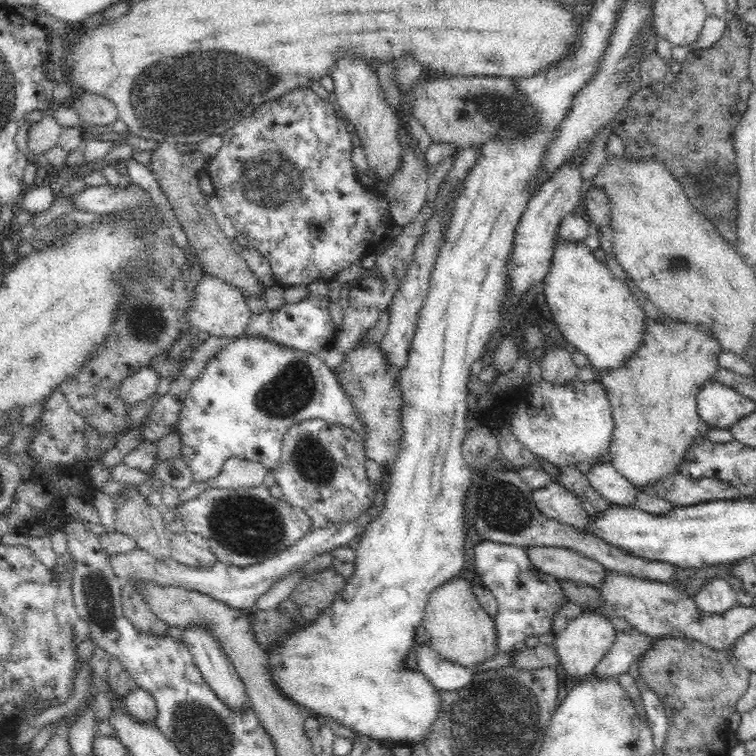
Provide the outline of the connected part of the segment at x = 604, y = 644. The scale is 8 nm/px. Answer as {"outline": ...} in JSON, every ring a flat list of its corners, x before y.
{"outline":[[584,611,573,617,566,628,562,629,553,639,553,647,558,657,558,668,562,677,577,676,578,678,593,674,600,660,610,650,616,631,610,623,610,618,600,616,593,611]]}

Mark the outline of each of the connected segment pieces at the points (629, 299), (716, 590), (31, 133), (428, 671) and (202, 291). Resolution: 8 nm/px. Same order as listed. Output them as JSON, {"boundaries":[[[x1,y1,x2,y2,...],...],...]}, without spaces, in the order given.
{"boundaries":[[[579,242,555,244,552,264,544,280,544,295,550,307,554,321,572,351,585,355,592,365,596,380,602,380,602,374,622,369,631,357,642,347,647,330,647,317,634,298,629,286,614,277,604,262,597,261,592,252]],[[715,576,705,580,695,593,698,609,708,613,721,613,738,604,737,591,728,583,727,577]],[[45,112,40,120,29,125,27,147,34,156,42,156,47,150,59,144,62,128,51,112]],[[421,640,414,644,417,652,417,669,440,691,456,692,468,686,474,680,469,667,451,663]],[[204,273,198,279,194,296,186,312,186,321,195,333,201,331,215,337,239,337,244,334,244,328,248,326,250,318,252,314,247,308,244,293,240,289,210,273]]]}

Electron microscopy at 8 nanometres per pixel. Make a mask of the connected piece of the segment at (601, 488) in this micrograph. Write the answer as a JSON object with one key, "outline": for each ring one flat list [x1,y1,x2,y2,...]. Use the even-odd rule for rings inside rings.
{"outline":[[610,462,591,465,586,473,592,486,606,499,617,505,634,506,637,490,626,480]]}

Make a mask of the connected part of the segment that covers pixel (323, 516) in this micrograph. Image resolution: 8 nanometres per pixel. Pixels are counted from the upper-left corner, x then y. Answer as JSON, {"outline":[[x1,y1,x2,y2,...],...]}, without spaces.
{"outline":[[321,419,304,420,294,424,283,436,280,462,273,470,275,484,290,506,307,514,311,524,310,531,314,528,332,528,334,524,358,518,366,512,374,498,374,489,368,485,364,471,366,459,363,442,356,430]]}

